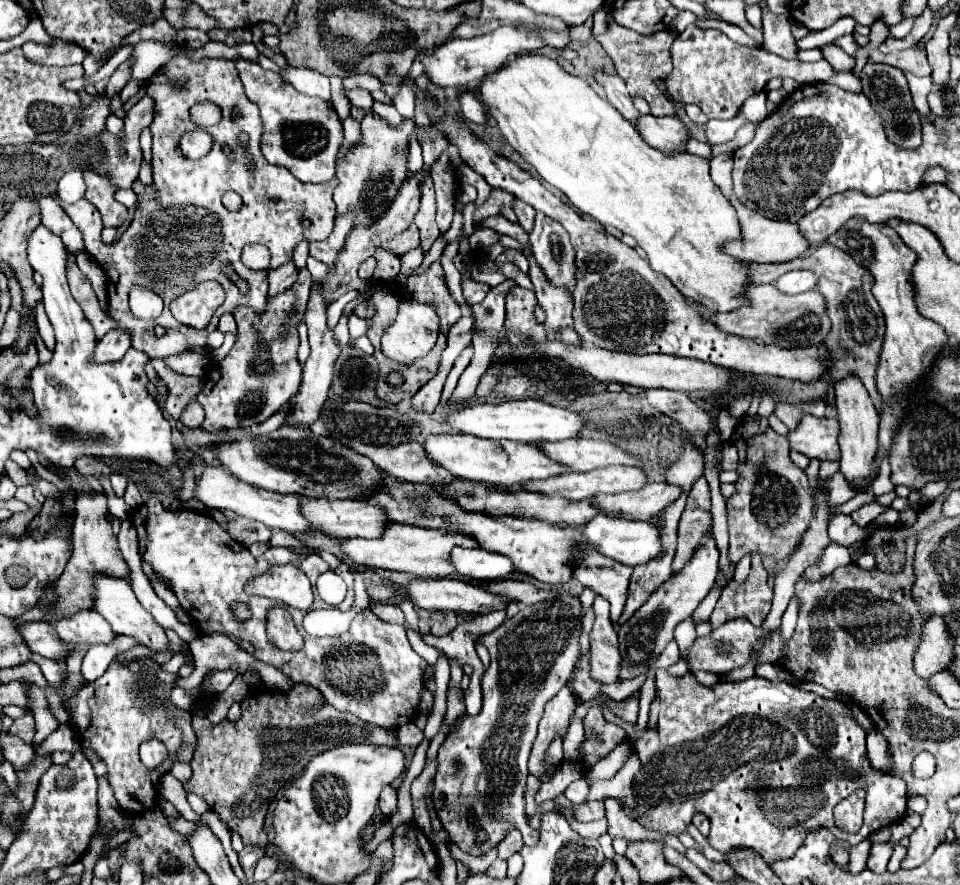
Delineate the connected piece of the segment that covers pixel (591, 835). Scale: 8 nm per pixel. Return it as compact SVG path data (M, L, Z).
M567 818L567 820L571 824L571 828L587 840L597 840L607 832L607 820L597 820L597 822L591 822L591 824L581 824L575 818Z

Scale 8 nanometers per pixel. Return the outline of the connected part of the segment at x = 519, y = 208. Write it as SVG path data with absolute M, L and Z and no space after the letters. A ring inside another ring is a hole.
M517 200L515 206L513 206L513 210L515 210L517 218L519 218L519 224L521 224L527 232L531 232L531 230L533 230L533 224L535 224L535 214L537 214L537 212L533 210L533 206L527 206L525 202Z

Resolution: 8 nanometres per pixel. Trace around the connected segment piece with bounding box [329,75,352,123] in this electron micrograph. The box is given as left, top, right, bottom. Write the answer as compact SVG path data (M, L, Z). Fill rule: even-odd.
M333 75L329 77L329 80L331 86L331 99L333 101L332 103L341 123L343 123L345 118L349 115L352 105L343 95L342 78Z

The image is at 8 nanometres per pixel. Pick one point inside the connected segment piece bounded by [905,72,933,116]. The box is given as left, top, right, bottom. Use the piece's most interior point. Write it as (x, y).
(920, 86)

